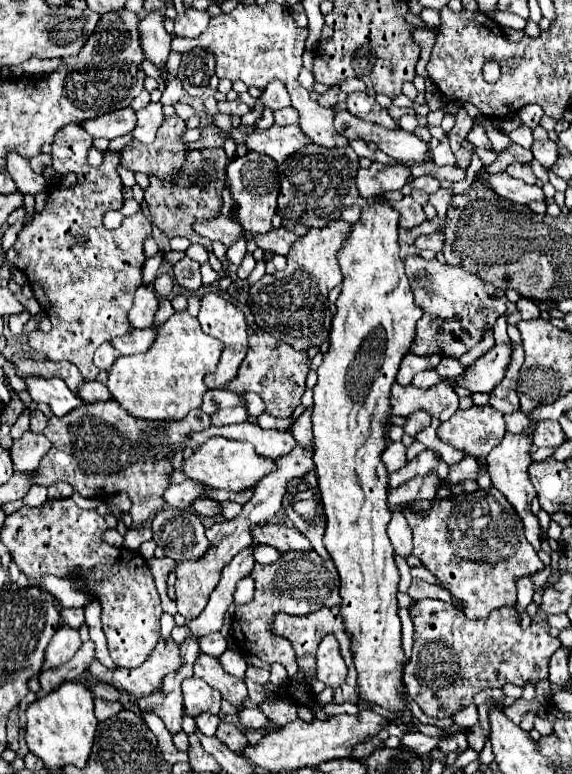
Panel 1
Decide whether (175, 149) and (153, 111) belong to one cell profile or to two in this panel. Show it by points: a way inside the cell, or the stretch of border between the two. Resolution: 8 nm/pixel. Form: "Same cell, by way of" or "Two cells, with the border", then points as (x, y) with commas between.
Two cells, with the border (134, 141), (151, 144), (156, 138), (157, 130), (159, 130), (159, 126), (163, 123), (164, 118)

